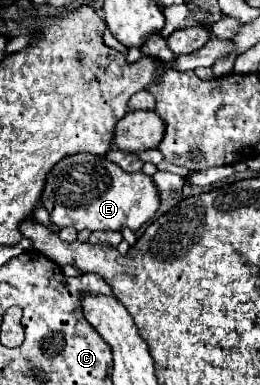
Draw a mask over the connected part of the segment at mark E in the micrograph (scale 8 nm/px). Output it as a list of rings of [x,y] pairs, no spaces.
[[[75,154],[65,158],[65,162],[57,164],[45,184],[43,192],[43,208],[49,210],[51,222],[57,228],[73,226],[75,230],[123,230],[129,228],[137,232],[147,220],[151,220],[159,208],[159,190],[153,182],[151,176],[143,172],[125,172],[117,164],[109,162],[105,156],[95,156],[95,154]]]

